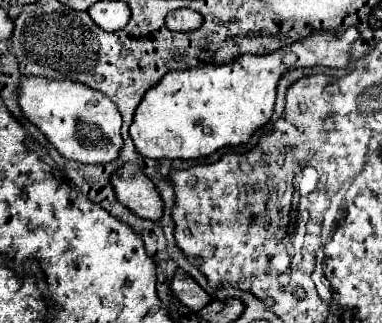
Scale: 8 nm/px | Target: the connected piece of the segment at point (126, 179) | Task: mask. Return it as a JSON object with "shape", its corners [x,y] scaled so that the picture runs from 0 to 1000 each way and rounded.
{"shape":[[[322,508],[296,533],[291,557],[301,607],[327,632],[348,663],[380,681],[411,687],[427,663],[427,625],[411,601],[401,563],[364,526],[359,508]]]}

